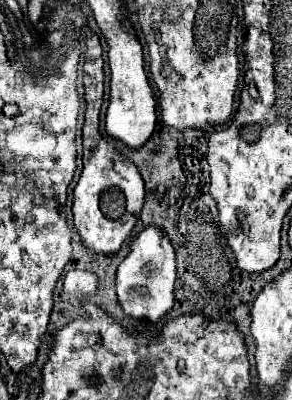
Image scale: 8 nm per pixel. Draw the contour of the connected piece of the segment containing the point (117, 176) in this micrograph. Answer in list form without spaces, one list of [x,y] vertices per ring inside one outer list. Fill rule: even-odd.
[[[90,30],[84,32],[86,44],[86,60],[84,60],[84,98],[86,98],[86,114],[84,114],[84,128],[82,128],[82,144],[84,144],[84,170],[74,188],[74,228],[82,240],[82,244],[92,254],[114,254],[122,248],[124,240],[130,236],[140,210],[144,206],[144,182],[136,166],[118,156],[112,144],[108,144],[98,130],[98,114],[104,96],[104,60],[102,60],[102,46],[96,34]],[[102,202],[108,206],[108,214],[102,212]]]

